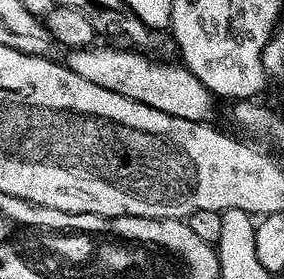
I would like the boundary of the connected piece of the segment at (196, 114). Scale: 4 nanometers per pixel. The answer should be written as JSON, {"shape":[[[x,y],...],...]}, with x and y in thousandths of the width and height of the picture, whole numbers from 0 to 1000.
{"shape":[[[401,158],[335,161],[327,172],[261,172],[225,208],[225,229],[268,272],[296,272],[296,287],[324,287],[324,301],[352,301],[352,315],[380,315],[380,330],[423,330],[423,344],[451,344],[451,358],[479,358],[493,373],[521,373],[521,387],[549,387],[563,401],[592,401],[613,423],[644,423],[680,437],[722,437],[754,394],[757,341],[739,333],[676,258],[637,229],[609,237],[599,222],[539,222],[532,197],[489,186],[472,172],[419,172]]]}

